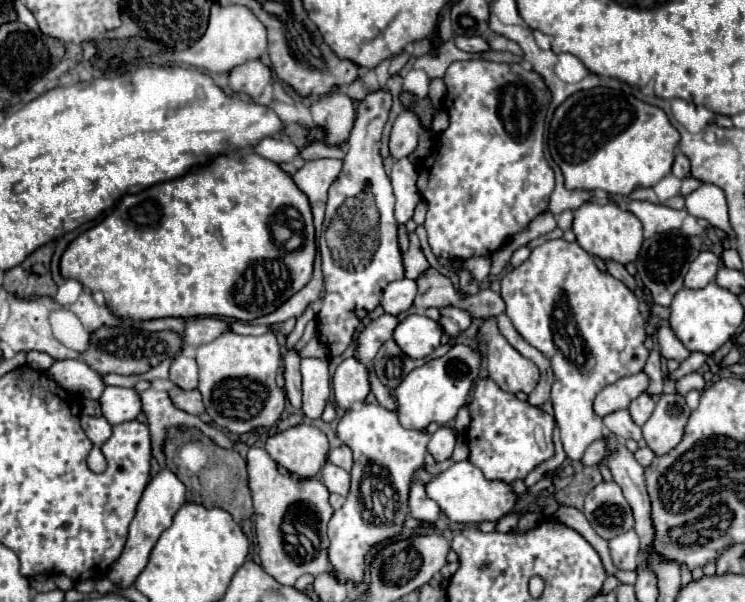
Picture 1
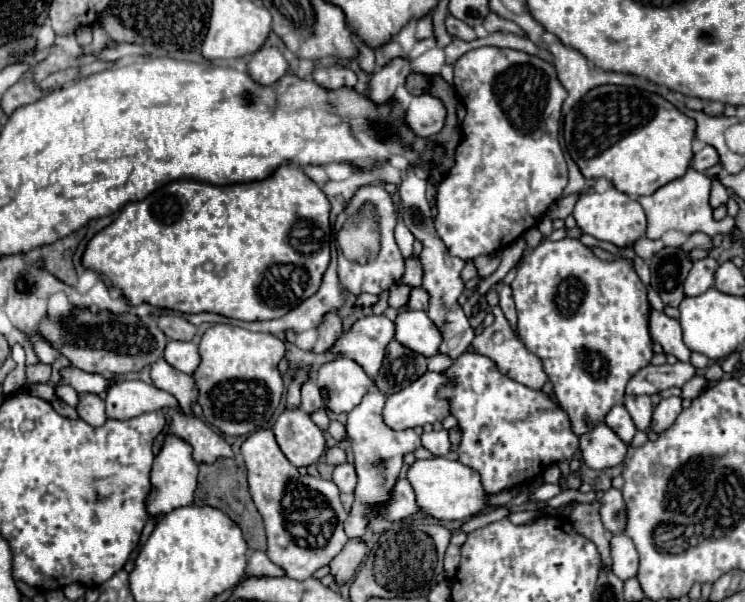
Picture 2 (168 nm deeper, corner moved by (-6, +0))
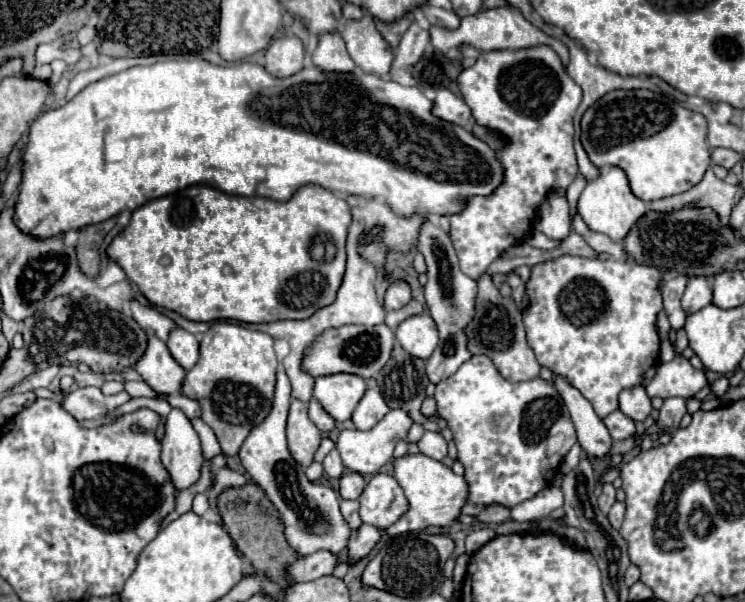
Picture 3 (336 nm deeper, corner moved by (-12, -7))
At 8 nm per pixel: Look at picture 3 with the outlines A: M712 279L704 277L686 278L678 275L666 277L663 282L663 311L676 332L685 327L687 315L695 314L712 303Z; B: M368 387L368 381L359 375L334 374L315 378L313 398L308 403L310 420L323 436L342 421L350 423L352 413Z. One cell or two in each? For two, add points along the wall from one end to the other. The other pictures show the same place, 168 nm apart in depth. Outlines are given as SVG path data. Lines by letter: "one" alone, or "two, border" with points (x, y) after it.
A: two, border (689, 278), (680, 295), (680, 305), (686, 315)
B: two, border (313, 397), (326, 411), (339, 423)

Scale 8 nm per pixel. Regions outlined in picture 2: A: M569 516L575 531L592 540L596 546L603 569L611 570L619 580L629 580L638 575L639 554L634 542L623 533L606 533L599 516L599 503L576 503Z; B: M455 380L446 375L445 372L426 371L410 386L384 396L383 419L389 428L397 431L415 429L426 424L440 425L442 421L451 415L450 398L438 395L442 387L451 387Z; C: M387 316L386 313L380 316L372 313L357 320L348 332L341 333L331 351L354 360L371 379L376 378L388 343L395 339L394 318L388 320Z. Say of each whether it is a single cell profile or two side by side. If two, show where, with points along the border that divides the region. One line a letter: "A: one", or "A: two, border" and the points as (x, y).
A: two, border (609, 535), (610, 552), (611, 569)
B: one
C: one

